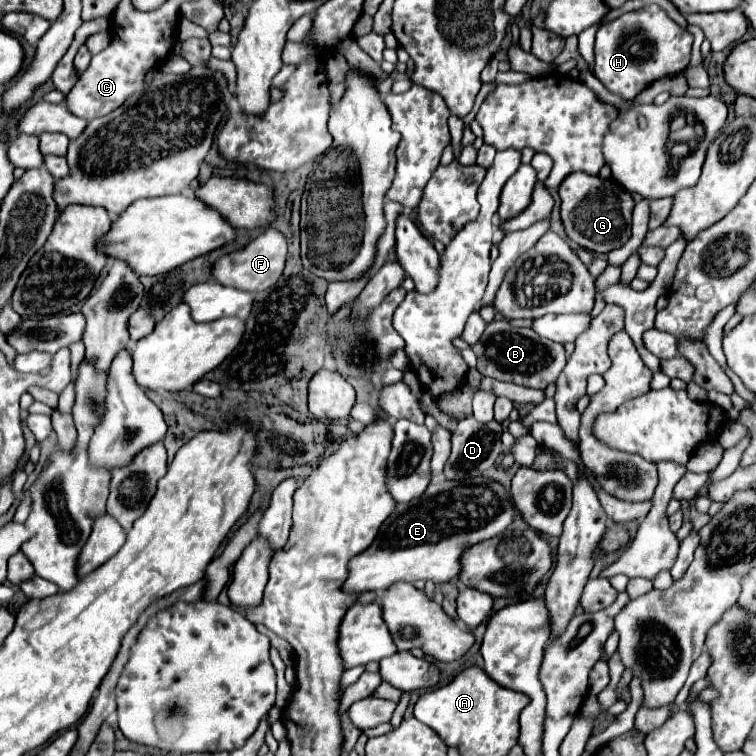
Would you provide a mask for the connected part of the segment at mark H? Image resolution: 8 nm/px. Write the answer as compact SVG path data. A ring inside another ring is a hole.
M650 4L648 8L622 14L598 28L594 74L610 92L622 96L624 100L632 100L654 80L684 72L690 64L692 42L694 38L686 28L678 26L658 4Z

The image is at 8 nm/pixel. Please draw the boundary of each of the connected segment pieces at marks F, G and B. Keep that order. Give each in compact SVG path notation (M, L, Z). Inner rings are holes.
M268 228L256 240L252 240L244 250L220 258L212 270L212 276L224 286L240 288L246 292L262 292L280 280L286 264L286 254L288 254L288 244L284 234L278 232L276 228Z
M572 172L560 184L560 198L566 234L578 246L596 254L608 254L630 238L634 200L630 192L620 188L614 180L602 180L600 176L590 176L586 172Z
M494 320L486 326L482 338L474 344L474 354L478 358L478 372L502 382L514 382L526 388L546 388L556 382L566 364L566 352L562 344L540 340L532 328L514 328L508 320Z

